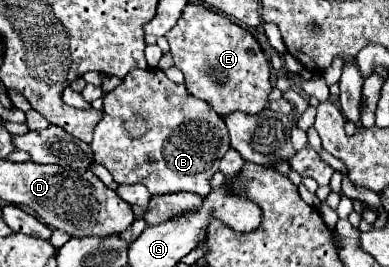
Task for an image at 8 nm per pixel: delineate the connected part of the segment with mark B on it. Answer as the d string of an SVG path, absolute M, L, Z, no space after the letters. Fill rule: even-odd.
M146 68L146 70L132 70L132 72L122 80L122 84L120 84L116 90L112 90L112 92L108 92L108 94L104 96L104 118L102 118L100 124L96 126L96 130L94 130L94 140L92 140L90 146L92 146L92 150L94 150L96 162L102 164L102 166L106 166L108 172L114 176L114 180L116 180L118 184L136 184L136 182L140 182L140 184L144 184L144 186L150 190L150 194L168 194L168 192L186 190L186 192L196 192L196 194L200 194L200 196L206 196L206 194L212 190L208 180L218 172L218 166L220 166L222 156L230 150L230 142L228 142L228 140L230 140L230 138L228 138L228 130L226 130L226 124L224 124L222 116L218 116L218 114L216 114L206 102L202 102L200 98L190 96L184 84L176 84L176 82L168 80L166 74L164 74L160 68Z

